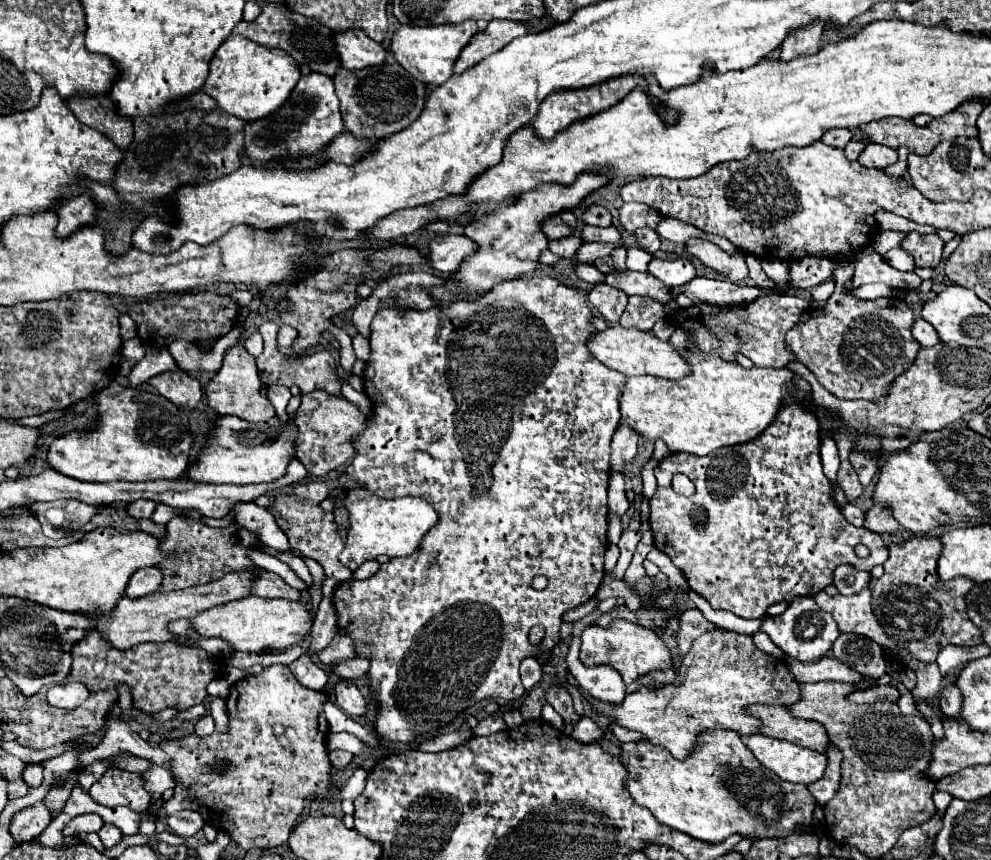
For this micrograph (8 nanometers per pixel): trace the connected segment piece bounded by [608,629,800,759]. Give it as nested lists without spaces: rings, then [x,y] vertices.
[[[716,629],[694,641],[674,683],[640,687],[628,693],[624,703],[610,705],[608,717],[626,729],[642,733],[650,743],[668,749],[672,757],[684,759],[696,733],[704,729],[734,729],[742,737],[748,737],[760,727],[760,721],[744,713],[748,705],[788,705],[798,697],[800,683],[790,673],[786,683],[786,663],[782,659],[760,651],[748,635]]]

